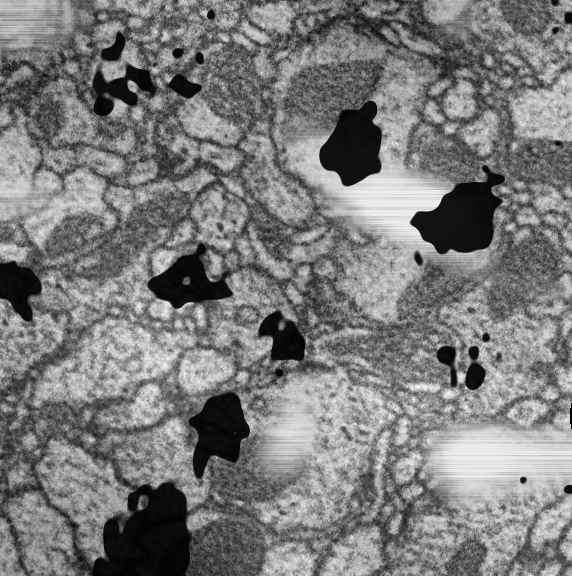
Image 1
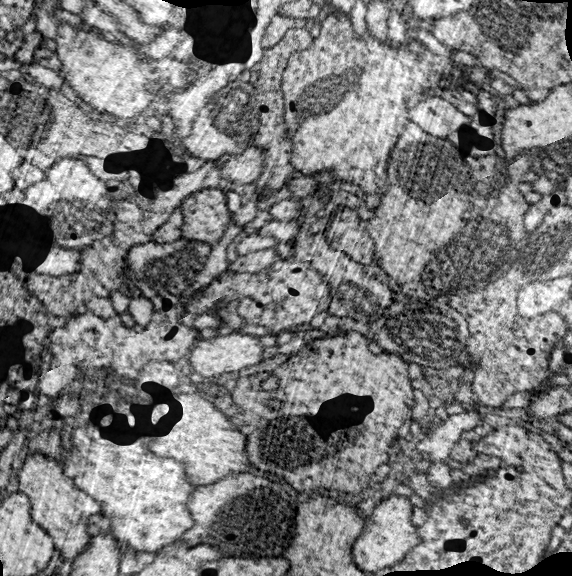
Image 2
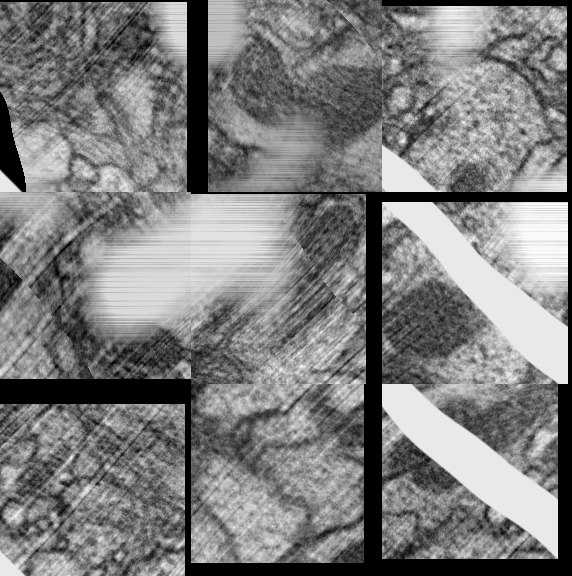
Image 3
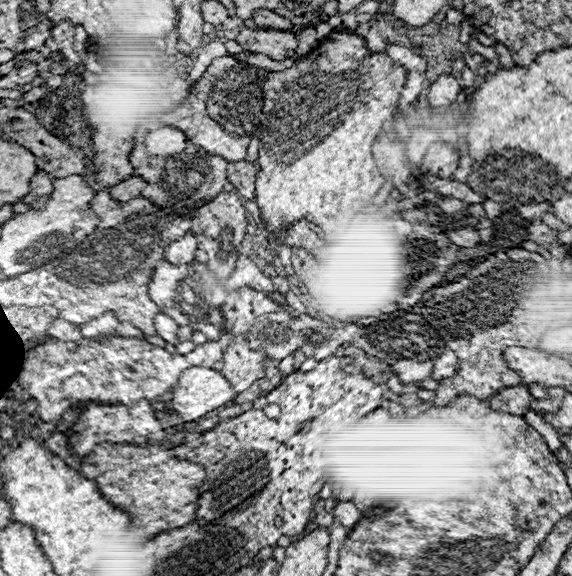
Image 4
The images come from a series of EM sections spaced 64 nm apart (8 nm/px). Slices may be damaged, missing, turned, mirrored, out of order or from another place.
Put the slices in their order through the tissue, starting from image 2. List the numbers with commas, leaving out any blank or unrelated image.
2, 1, 3, 4

